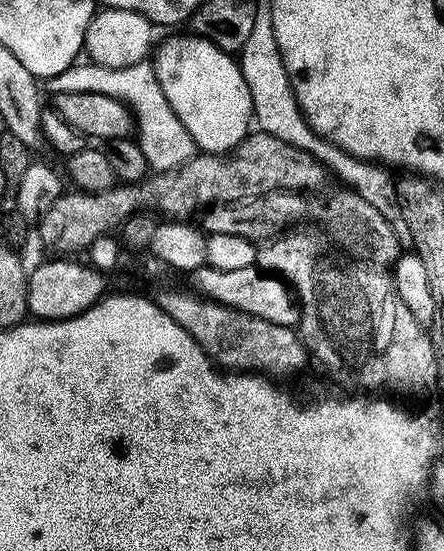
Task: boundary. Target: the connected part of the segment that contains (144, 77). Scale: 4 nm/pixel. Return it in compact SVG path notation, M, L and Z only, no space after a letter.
M150 62L139 63L123 70L105 70L102 67L90 66L85 73L82 86L89 92L102 91L131 107L137 122L137 141L152 172L163 174L179 170L199 153L192 134L181 124L176 111L169 105L155 68Z

